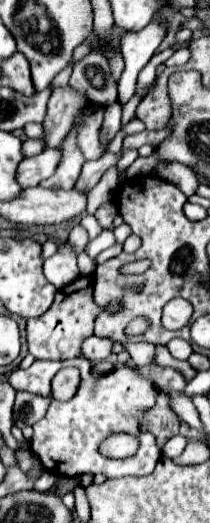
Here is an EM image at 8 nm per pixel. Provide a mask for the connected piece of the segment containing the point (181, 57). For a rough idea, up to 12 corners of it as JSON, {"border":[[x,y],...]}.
{"border":[[180,47],[168,61],[166,67],[184,65],[190,59],[188,47]]}

